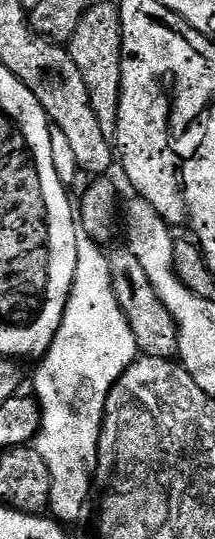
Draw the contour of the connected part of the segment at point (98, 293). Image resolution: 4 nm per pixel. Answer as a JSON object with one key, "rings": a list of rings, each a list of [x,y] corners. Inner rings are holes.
{"rings":[[[78,228],[77,262],[71,295],[67,299],[67,307],[63,311],[59,331],[49,350],[40,358],[41,366],[33,377],[34,391],[32,390],[41,408],[41,423],[35,438],[35,448],[49,472],[48,512],[58,522],[80,522],[86,512],[87,500],[97,468],[97,448],[101,442],[101,424],[105,418],[107,395],[113,384],[121,378],[123,371],[127,371],[127,367],[131,367],[131,363],[137,360],[138,356],[135,335],[131,335],[131,325],[127,323],[127,315],[123,315],[115,299],[106,250],[90,237],[85,228]]]}

